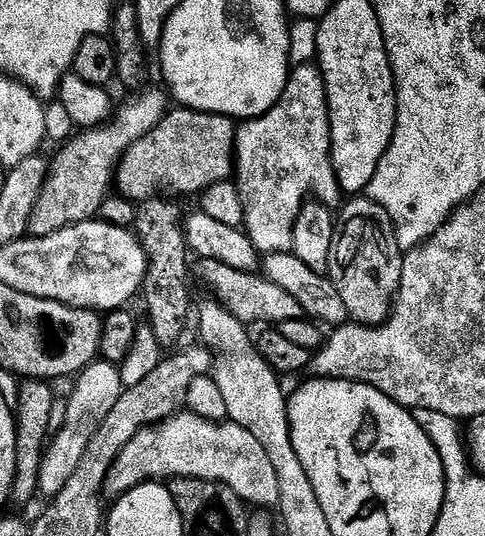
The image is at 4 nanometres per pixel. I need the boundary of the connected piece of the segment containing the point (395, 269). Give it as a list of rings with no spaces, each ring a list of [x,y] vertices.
[[[366,196],[348,197],[339,212],[334,219],[335,231],[325,274],[345,304],[348,319],[352,323],[381,326],[390,314],[391,303],[399,290],[403,263],[403,254],[395,242],[391,218]]]

